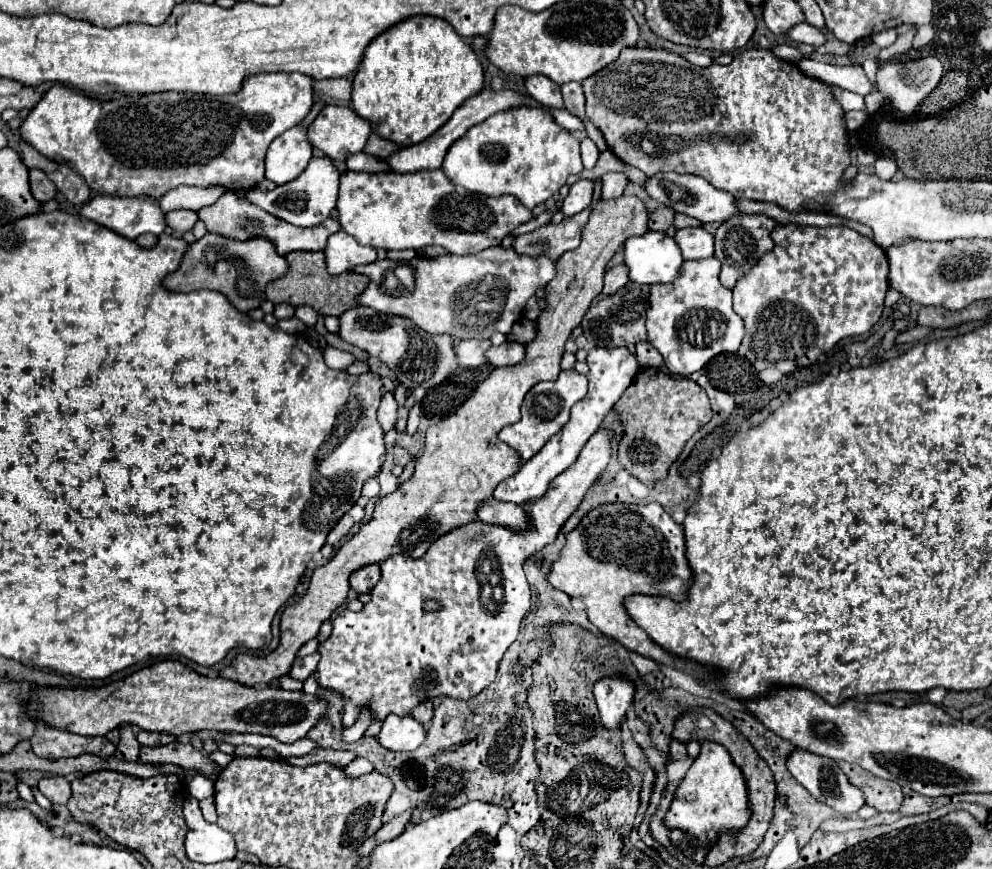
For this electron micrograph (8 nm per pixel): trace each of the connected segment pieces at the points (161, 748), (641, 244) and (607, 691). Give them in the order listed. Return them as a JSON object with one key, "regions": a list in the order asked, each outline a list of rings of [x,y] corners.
{"regions":[[[[168,743],[168,745],[158,745],[158,747],[142,747],[140,749],[140,761],[142,763],[152,763],[152,765],[180,765],[186,769],[200,769],[204,773],[214,771],[214,763],[206,759],[200,751],[196,751],[190,743]]],[[[648,231],[624,241],[624,265],[634,283],[670,283],[680,273],[682,253],[666,233]]],[[[606,677],[594,683],[594,697],[600,711],[600,723],[606,729],[616,729],[632,705],[634,685],[622,677]]]]}

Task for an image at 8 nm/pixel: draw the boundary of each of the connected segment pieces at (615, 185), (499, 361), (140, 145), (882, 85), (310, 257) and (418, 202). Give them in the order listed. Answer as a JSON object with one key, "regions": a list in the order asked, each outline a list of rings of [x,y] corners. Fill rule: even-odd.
{"regions":[[[[608,173],[602,177],[602,199],[616,199],[620,195],[624,195],[624,187],[626,187],[628,179],[624,173]]],[[[502,343],[498,347],[490,347],[486,351],[486,361],[492,365],[492,367],[508,367],[508,365],[516,365],[524,359],[526,355],[526,349],[524,345],[518,345],[518,343]]],[[[262,73],[248,77],[240,93],[210,97],[198,93],[150,93],[122,95],[110,101],[86,97],[66,85],[54,85],[22,121],[20,137],[44,157],[78,171],[92,191],[160,199],[178,185],[222,185],[228,191],[254,189],[264,179],[264,157],[270,143],[304,121],[314,105],[314,79],[304,73]]],[[[932,55],[916,59],[916,61],[904,61],[904,63],[886,61],[886,63],[880,63],[878,67],[876,87],[902,115],[912,115],[918,111],[918,105],[926,99],[926,95],[938,85],[942,75],[944,75],[944,65],[938,57],[932,57]]],[[[292,251],[286,255],[288,261],[288,273],[280,279],[274,279],[270,285],[266,285],[266,299],[274,305],[278,303],[290,303],[294,307],[310,305],[320,315],[334,315],[340,317],[344,311],[356,307],[356,295],[364,291],[368,285],[368,279],[364,275],[358,275],[354,271],[342,273],[342,275],[330,275],[326,271],[324,253],[310,253],[310,251]]],[[[442,169],[416,173],[356,173],[340,175],[338,221],[360,245],[374,249],[446,247],[454,255],[474,255],[498,245],[518,225],[532,219],[532,211],[510,195],[486,197],[454,185]]]]}

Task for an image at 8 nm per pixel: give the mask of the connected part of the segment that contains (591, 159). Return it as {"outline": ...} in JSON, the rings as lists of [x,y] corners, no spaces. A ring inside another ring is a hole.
{"outline":[[[586,137],[586,139],[580,143],[580,151],[582,151],[584,167],[586,167],[586,169],[592,169],[592,167],[596,165],[596,161],[598,161],[598,155],[600,155],[600,151],[598,151],[596,143],[594,143],[592,139],[588,139],[588,137]]]}

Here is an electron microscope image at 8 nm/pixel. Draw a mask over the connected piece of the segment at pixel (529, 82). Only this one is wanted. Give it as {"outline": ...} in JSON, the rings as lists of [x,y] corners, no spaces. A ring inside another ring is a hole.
{"outline":[[[542,75],[528,77],[526,79],[526,89],[528,89],[528,95],[534,97],[536,101],[540,101],[542,105],[550,105],[550,107],[558,107],[558,109],[564,105],[560,87],[554,85],[554,81],[550,81]]]}

